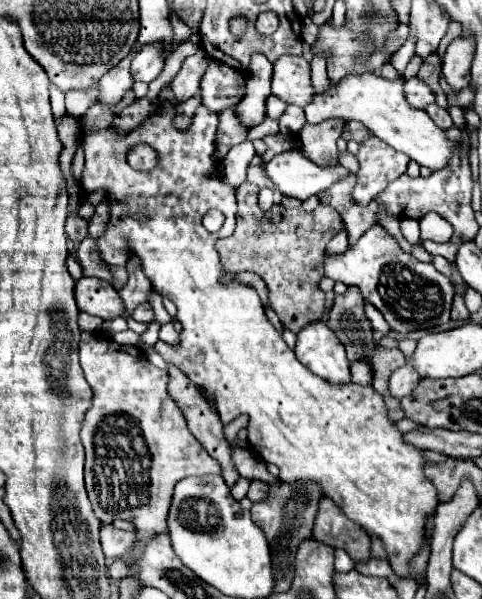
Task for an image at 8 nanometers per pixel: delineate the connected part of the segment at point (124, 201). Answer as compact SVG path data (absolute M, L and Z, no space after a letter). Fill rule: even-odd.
M200 105L188 131L178 131L174 127L174 115L174 107L160 107L160 111L150 115L132 133L118 135L114 129L102 129L84 139L86 165L80 183L84 191L106 189L110 203L108 229L96 239L102 259L108 265L126 265L128 253L136 253L152 287L160 295L172 299L178 307L178 321L182 325L180 341L178 345L158 341L156 353L160 353L168 365L184 371L192 383L206 387L214 395L222 423L226 425L242 413L248 415L248 443L252 451L266 463L274 463L280 469L282 481L318 481L324 495L330 497L348 519L358 523L358 527L370 537L382 541L392 571L400 579L414 577L410 575L410 559L422 549L422 543L426 543L426 515L436 511L440 503L434 483L424 475L426 459L422 449L404 441L404 433L388 419L384 399L372 389L372 385L330 385L318 375L312 375L264 315L258 293L238 281L226 285L220 283L220 277L226 271L220 265L214 243L234 231L236 195L218 175L212 157L216 149L218 115ZM136 143L148 143L158 153L158 163L152 171L136 171L126 163L126 151ZM210 209L220 209L226 217L224 227L218 233L208 233L202 227L202 217Z

